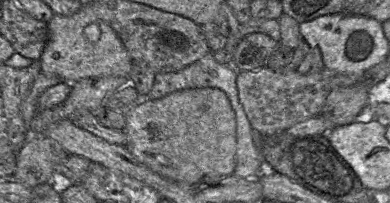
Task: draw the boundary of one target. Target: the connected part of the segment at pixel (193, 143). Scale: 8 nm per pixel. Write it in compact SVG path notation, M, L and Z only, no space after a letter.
M217 88L173 92L160 99L142 99L126 115L126 148L149 169L179 183L195 184L234 173L236 119L227 95Z

